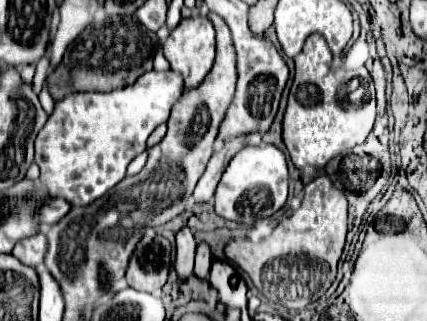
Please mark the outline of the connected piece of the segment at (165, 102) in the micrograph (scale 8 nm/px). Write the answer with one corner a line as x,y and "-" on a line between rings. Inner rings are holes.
148,71
134,85
116,89
110,93
70,93
62,101
56,101
52,115
36,137
36,163
40,167
40,181
52,197
62,197
72,207
86,207
104,197
126,175
128,163
146,151
146,139
164,121
168,121
170,109
182,95
182,77
176,71

